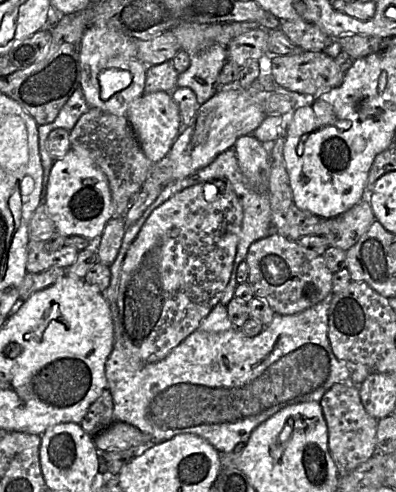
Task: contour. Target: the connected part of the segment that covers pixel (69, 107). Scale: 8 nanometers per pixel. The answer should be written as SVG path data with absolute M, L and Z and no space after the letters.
M78 87L60 109L54 121L44 125L38 125L39 153L43 167L41 203L46 202L48 179L54 163L46 148L46 141L50 132L56 128L64 128L70 132L81 115L87 112L89 108L82 88Z

